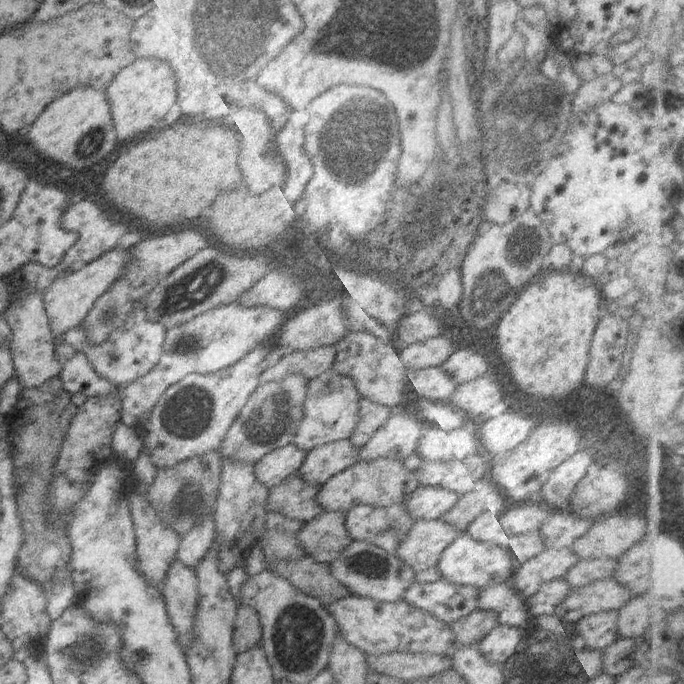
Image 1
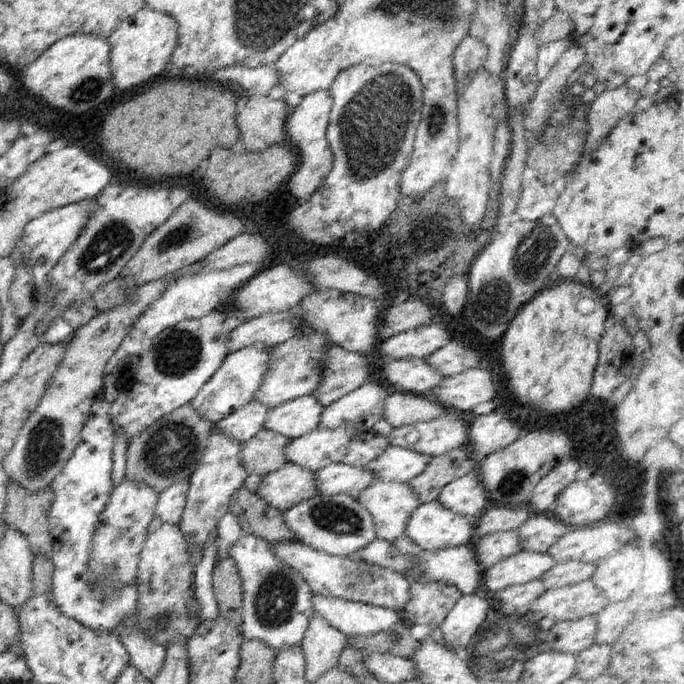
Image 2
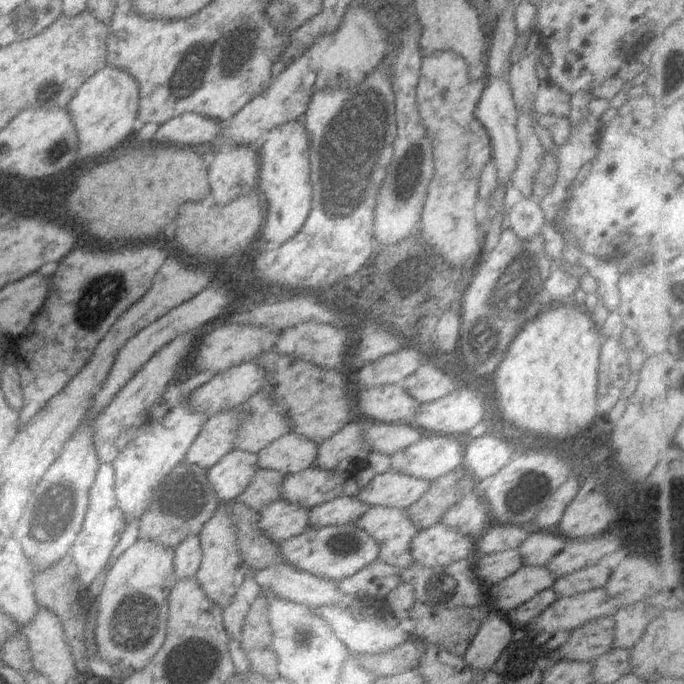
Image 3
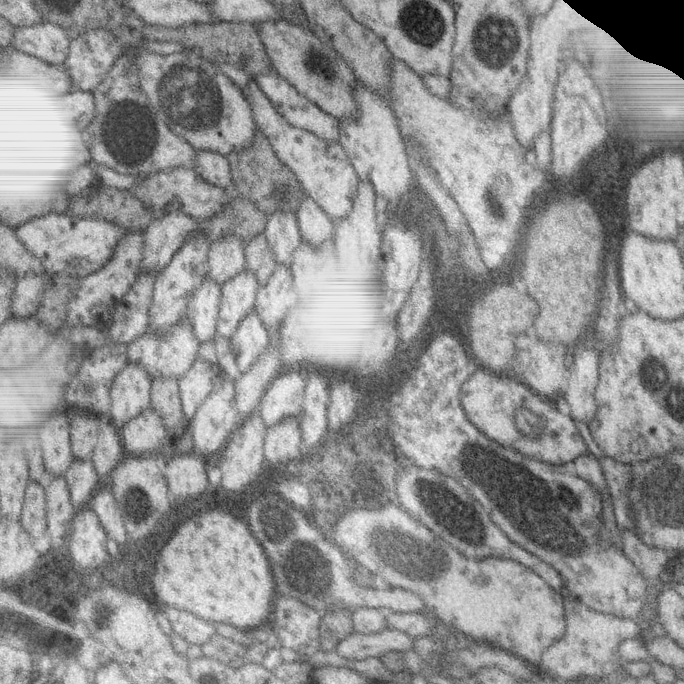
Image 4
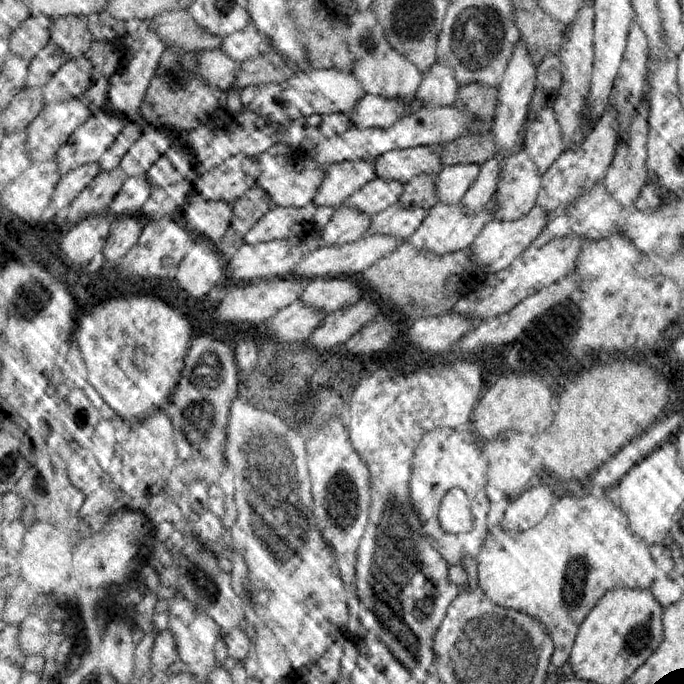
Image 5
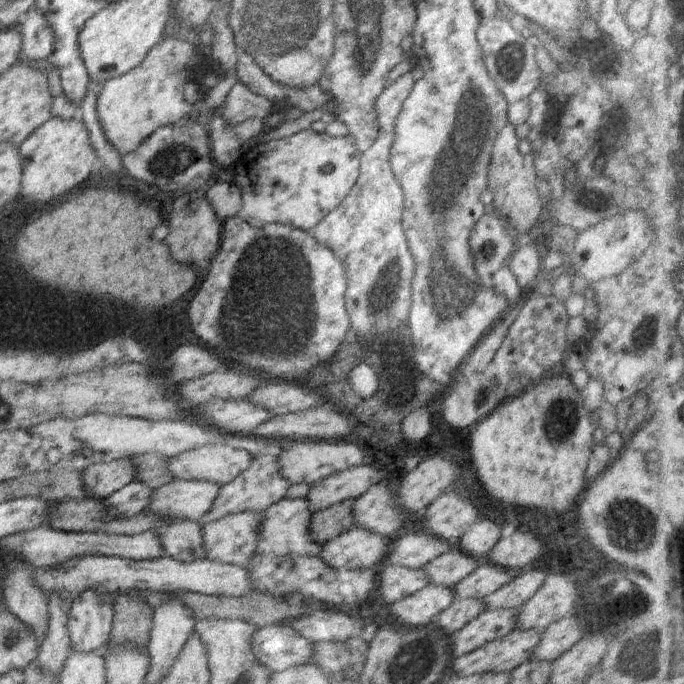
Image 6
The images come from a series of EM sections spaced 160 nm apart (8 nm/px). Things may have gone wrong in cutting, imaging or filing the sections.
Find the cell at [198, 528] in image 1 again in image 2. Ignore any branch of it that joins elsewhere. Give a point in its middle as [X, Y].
[171, 506]

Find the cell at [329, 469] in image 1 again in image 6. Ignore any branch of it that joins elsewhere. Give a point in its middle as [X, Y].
[214, 463]

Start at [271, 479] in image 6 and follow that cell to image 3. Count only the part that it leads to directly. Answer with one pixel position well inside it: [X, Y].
[338, 454]

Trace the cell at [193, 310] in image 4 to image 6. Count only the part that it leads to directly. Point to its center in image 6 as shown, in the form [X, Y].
[233, 540]

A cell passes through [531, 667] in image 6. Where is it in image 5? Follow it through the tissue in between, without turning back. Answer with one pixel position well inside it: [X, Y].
[17, 115]

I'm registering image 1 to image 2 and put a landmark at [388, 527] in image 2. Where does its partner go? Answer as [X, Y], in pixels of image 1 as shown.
[411, 571]

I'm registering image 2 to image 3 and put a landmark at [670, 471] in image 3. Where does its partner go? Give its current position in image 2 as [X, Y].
[658, 476]

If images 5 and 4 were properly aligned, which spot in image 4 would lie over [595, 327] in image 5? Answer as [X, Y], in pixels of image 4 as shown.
[484, 198]

